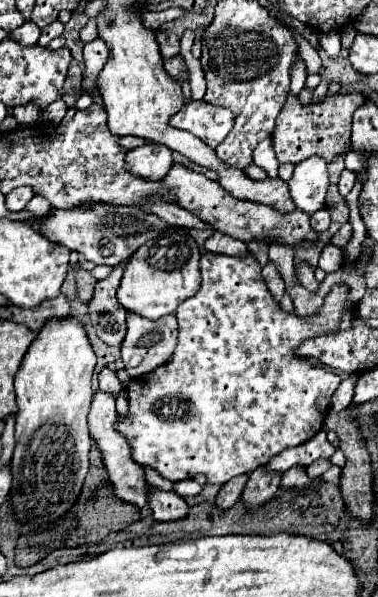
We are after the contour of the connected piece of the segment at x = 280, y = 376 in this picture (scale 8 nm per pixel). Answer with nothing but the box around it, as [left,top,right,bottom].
[118,252,350,484]

